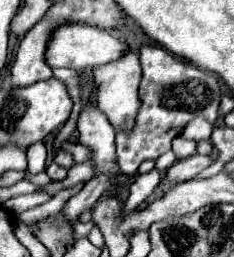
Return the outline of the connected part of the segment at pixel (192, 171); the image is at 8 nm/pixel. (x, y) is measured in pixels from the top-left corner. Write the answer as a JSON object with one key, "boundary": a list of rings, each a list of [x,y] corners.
{"boundary":[[[193,154],[185,160],[177,160],[169,170],[167,176],[161,180],[161,184],[171,184],[171,182],[189,182],[193,180],[203,168],[207,168],[211,164],[209,156],[199,156]]]}

